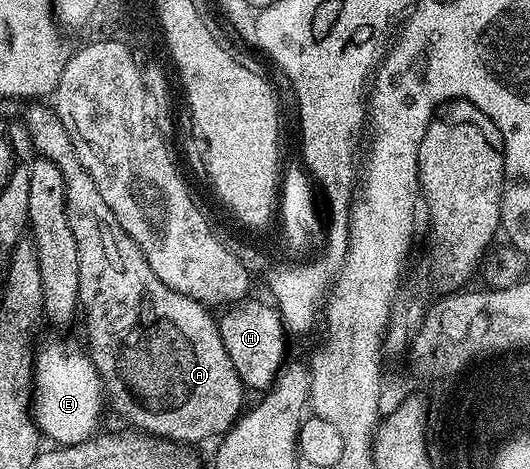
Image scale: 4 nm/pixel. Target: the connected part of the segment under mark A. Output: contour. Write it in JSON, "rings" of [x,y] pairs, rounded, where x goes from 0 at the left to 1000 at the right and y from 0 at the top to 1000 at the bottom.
{"rings":[[[64,217],[45,247],[45,262],[53,269],[53,286],[60,286],[60,303],[64,305],[64,322],[77,339],[106,345],[106,362],[113,362],[113,371],[121,375],[121,414],[125,416],[125,454],[128,456],[128,482],[136,482],[136,507],[143,507],[143,550],[147,552],[147,644],[151,650],[153,672],[162,672],[162,725],[166,748],[170,753],[170,770],[181,780],[181,789],[192,808],[192,823],[198,842],[215,859],[215,870],[238,896],[247,896],[255,915],[266,917],[270,923],[285,930],[308,934],[311,938],[326,938],[345,951],[366,951],[372,938],[389,938],[394,930],[406,934],[417,932],[434,919],[443,896],[449,893],[458,876],[457,836],[460,838],[460,821],[453,804],[445,797],[445,780],[438,780],[438,763],[430,763],[430,746],[423,746],[423,729],[415,721],[415,704],[404,670],[396,670],[398,659],[387,648],[379,648],[375,640],[364,640],[358,631],[340,627],[332,618],[325,618],[317,610],[309,610],[309,601],[302,601],[302,593],[294,593],[294,584],[287,584],[287,567],[279,567],[279,550],[272,550],[272,542],[264,533],[264,525],[257,525],[257,516],[249,516],[249,507],[242,507],[242,499],[234,490],[234,482],[226,482],[226,473],[219,473],[219,456],[211,456],[211,448],[204,448],[204,431],[196,431],[196,422],[189,416],[189,405],[181,397],[181,388],[174,388],[174,371],[166,371],[166,362],[151,345],[151,337],[143,328],[143,311],[136,311],[136,294],[128,294],[128,277],[121,277],[121,260],[113,260],[109,245],[102,241],[100,228],[83,224],[79,217]]]}

